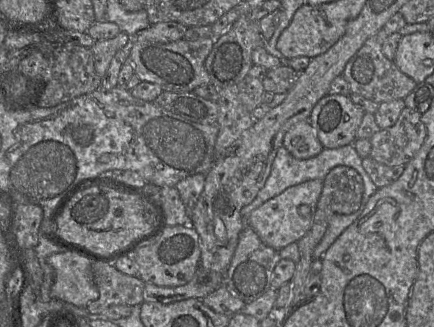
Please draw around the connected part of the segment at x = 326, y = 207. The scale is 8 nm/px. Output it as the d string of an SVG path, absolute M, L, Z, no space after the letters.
M336 166L330 170L322 182L323 188L313 214L311 228L299 241L296 242L300 253L300 259L295 264L294 275L291 282L288 284L290 285L291 290L290 303L297 303L306 298L304 284L312 265L312 253L325 234L331 218L340 214L349 215L357 213L365 205L363 180L354 169L347 166Z

